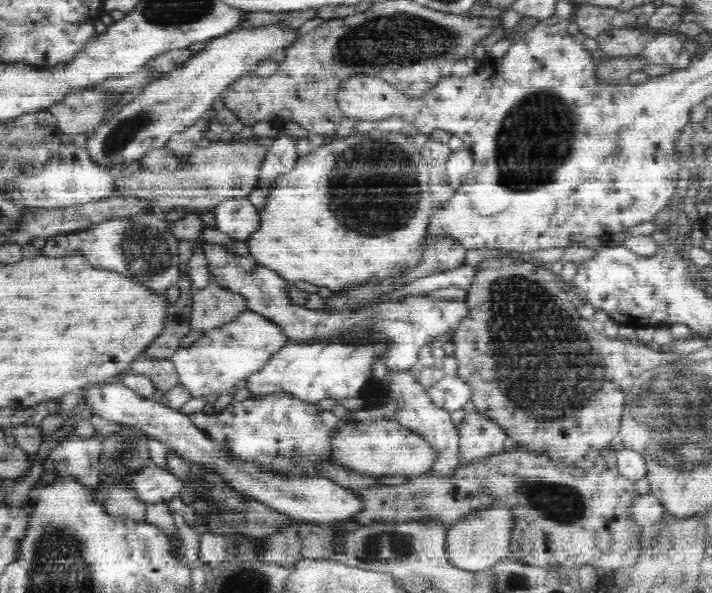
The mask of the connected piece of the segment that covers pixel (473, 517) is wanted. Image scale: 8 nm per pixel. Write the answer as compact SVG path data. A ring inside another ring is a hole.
M494 500L482 509L471 511L455 522L448 531L447 553L452 564L466 570L482 570L493 567L512 554L511 540L517 523L510 506Z

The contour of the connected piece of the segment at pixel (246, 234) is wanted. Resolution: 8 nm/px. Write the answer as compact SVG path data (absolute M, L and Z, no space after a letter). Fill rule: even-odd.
M247 198L220 203L215 210L217 230L234 240L248 240L260 230L260 213Z

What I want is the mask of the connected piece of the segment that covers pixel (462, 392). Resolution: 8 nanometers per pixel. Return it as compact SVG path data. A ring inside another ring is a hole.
M446 375L434 388L427 389L432 400L440 407L451 412L464 408L473 398L472 385L462 378Z

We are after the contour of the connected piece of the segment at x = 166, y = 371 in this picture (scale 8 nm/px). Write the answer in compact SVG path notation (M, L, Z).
M139 357L132 362L129 368L130 371L136 371L149 376L154 381L158 390L168 391L179 384L178 375L169 359Z

